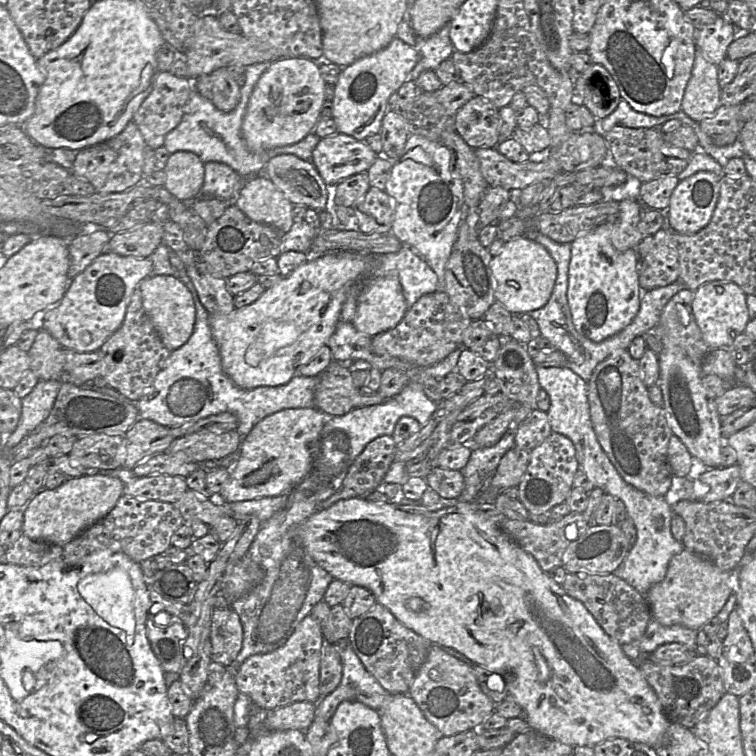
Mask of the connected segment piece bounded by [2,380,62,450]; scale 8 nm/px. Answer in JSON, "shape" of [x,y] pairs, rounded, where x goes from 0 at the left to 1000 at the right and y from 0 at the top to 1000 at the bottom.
{"shape":[[[53,503],[45,515],[29,526],[24,562],[16,573],[8,577],[4,595],[25,587],[65,550],[81,509],[79,503]]]}

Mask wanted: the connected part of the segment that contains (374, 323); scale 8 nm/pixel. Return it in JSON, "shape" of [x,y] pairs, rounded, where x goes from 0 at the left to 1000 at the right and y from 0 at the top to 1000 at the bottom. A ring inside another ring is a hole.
{"shape":[[[525,366],[485,368],[475,377],[467,431],[493,446],[522,434],[538,411]]]}

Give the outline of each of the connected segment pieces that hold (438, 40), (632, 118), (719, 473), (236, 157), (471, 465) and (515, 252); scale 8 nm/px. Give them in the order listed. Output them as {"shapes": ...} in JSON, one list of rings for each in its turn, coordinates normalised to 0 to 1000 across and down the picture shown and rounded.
{"shapes":[[[[595,29],[565,50],[552,50],[548,62],[556,71],[556,79],[540,98],[538,107],[550,107],[565,93],[577,93],[589,79],[597,78],[603,69],[595,52]]],[[[821,132],[806,153],[798,159],[792,159],[790,164],[790,175],[802,175],[810,172],[812,168],[831,168],[831,169],[874,169],[874,167],[889,157],[897,157],[902,165],[913,165],[918,168],[918,163],[902,146],[896,149],[866,155],[837,146],[833,139]]],[[[975,614],[937,620],[922,632],[938,643],[938,651],[926,661],[935,665],[967,663],[970,652],[981,638],[980,620]]],[[[344,82],[327,87],[325,108],[317,120],[317,134],[312,143],[303,149],[288,146],[279,132],[266,127],[257,119],[255,111],[255,123],[243,143],[241,159],[231,171],[220,179],[216,194],[225,204],[235,200],[254,201],[269,216],[288,214],[299,217],[325,239],[333,233],[347,231],[352,216],[369,204],[388,204],[399,212],[411,214],[413,201],[425,184],[417,176],[409,176],[402,184],[390,190],[366,194],[349,201],[332,200],[321,184],[319,165],[328,134],[344,101],[356,90],[357,85]]],[[[672,570],[655,589],[626,594],[618,615],[610,622],[615,646],[606,661],[627,664],[649,638],[664,604],[680,590],[681,573]]],[[[694,312],[668,320],[663,332],[651,340],[649,358],[655,374],[655,394],[677,415],[700,414],[713,409],[726,398],[737,366],[737,351],[724,329]]]]}

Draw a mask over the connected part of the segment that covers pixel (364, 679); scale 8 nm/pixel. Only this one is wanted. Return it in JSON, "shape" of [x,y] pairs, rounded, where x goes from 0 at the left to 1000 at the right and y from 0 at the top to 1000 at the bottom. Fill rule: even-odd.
{"shape":[[[460,845],[442,853],[450,865],[452,897],[442,914],[421,927],[418,947],[437,954],[447,933],[458,926],[474,927],[497,940],[503,939],[519,918],[483,884]]]}

